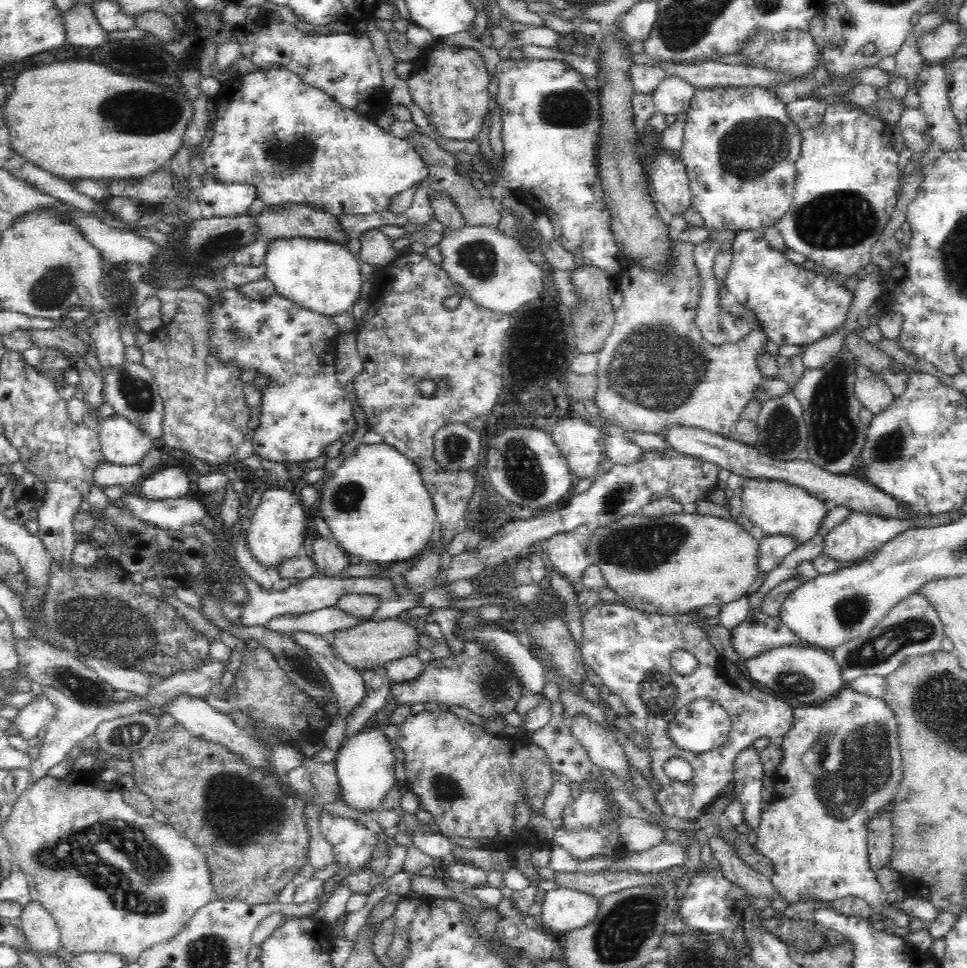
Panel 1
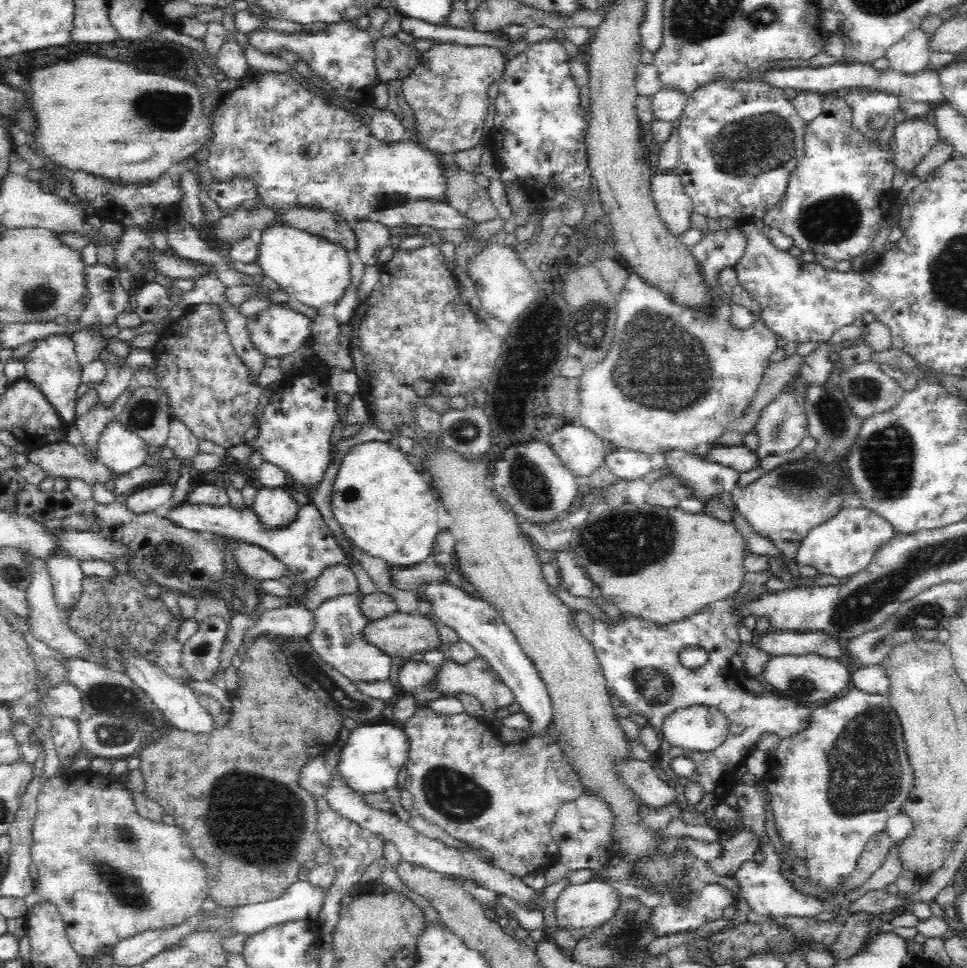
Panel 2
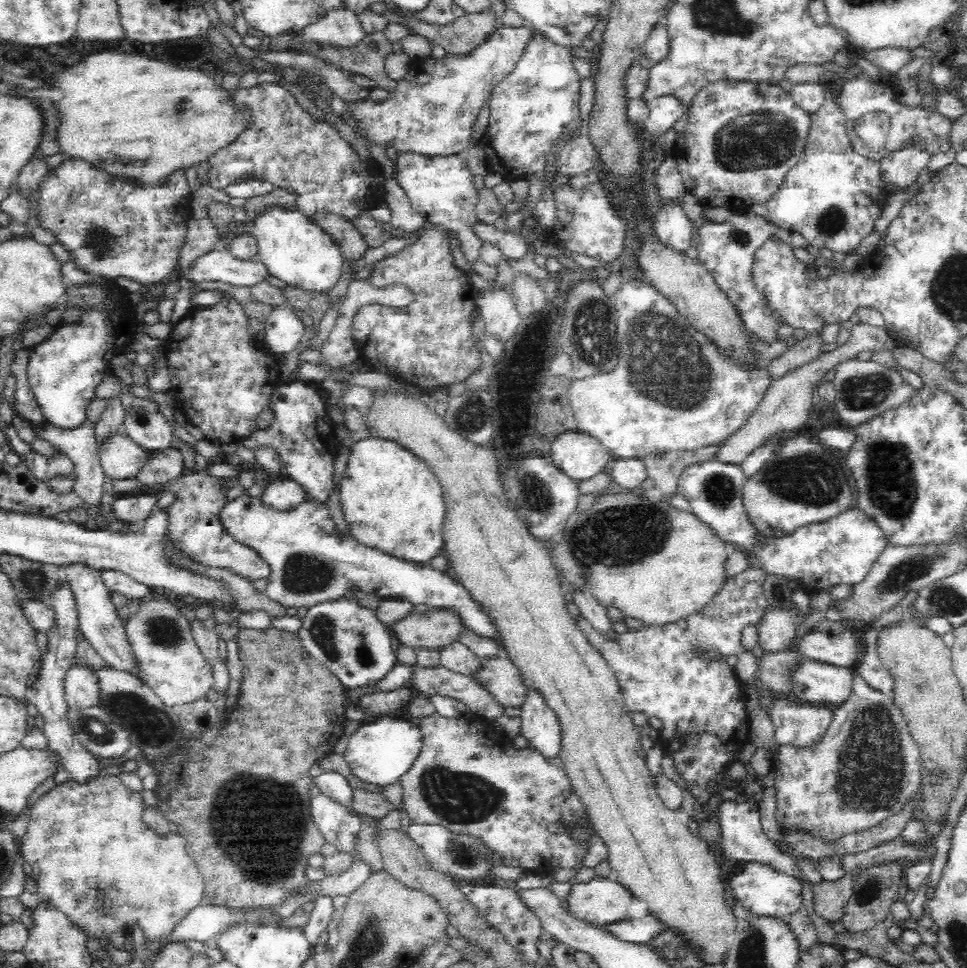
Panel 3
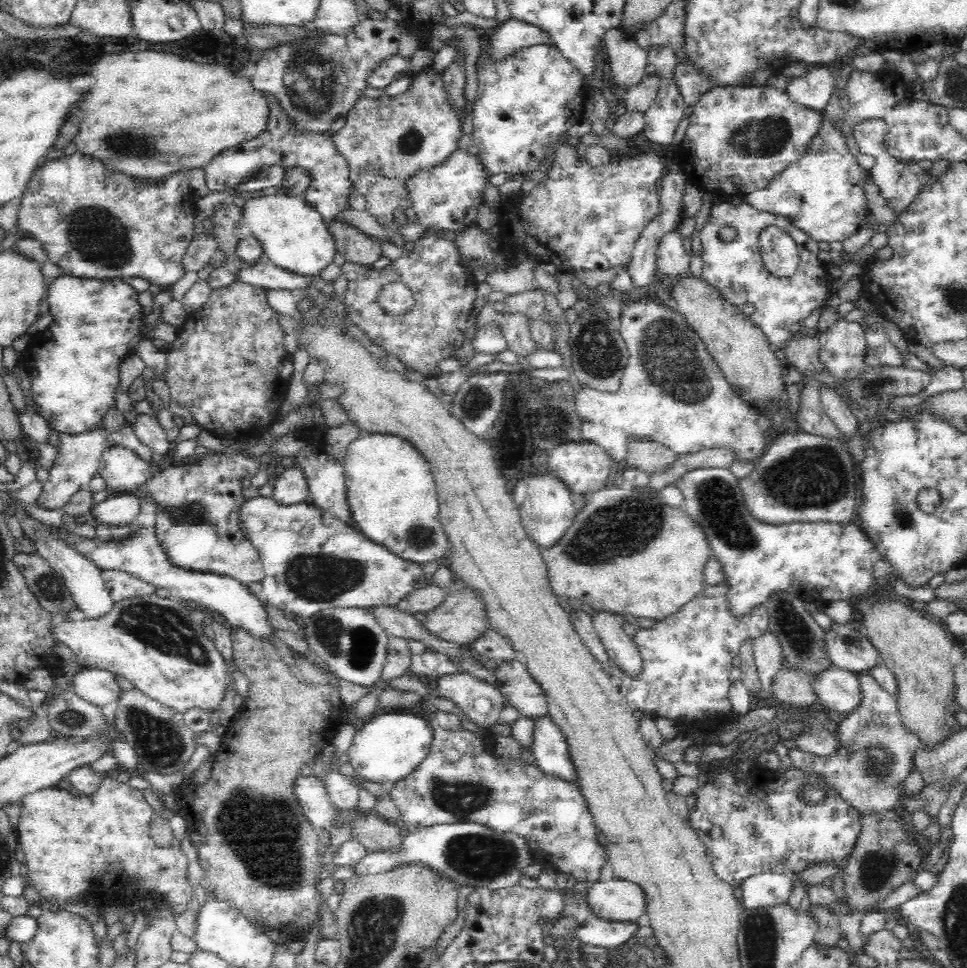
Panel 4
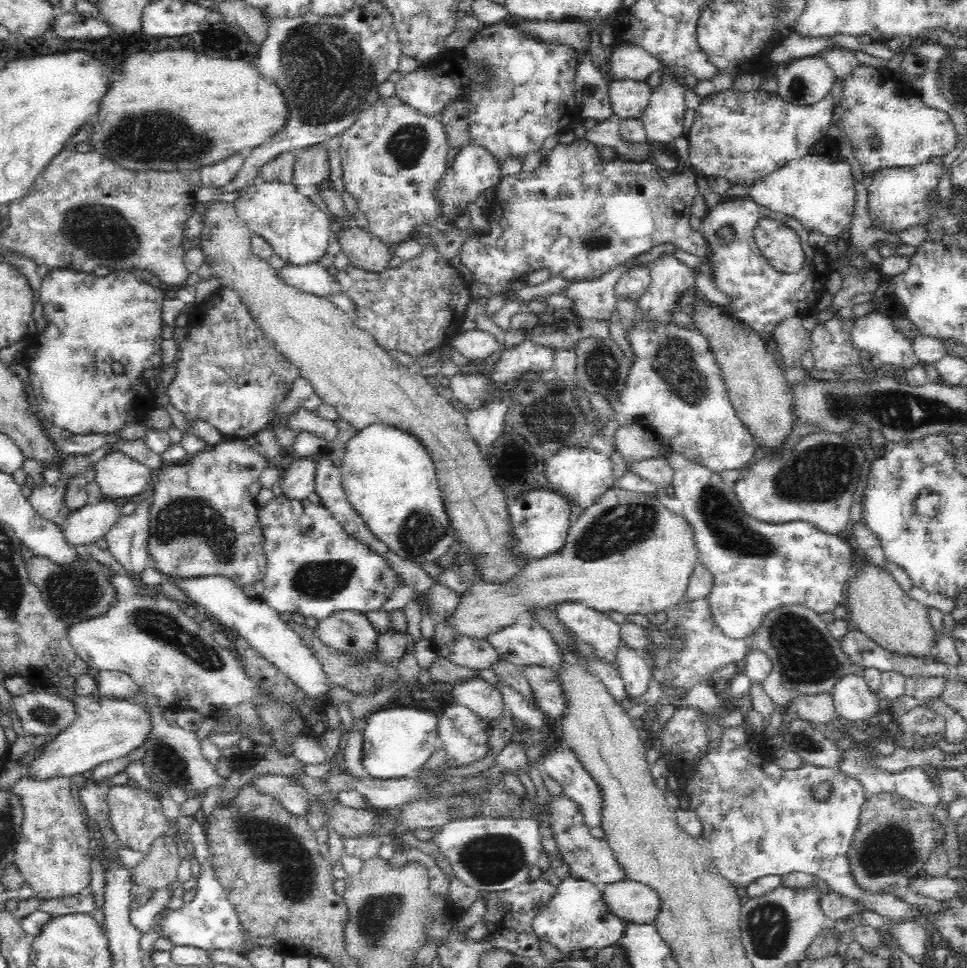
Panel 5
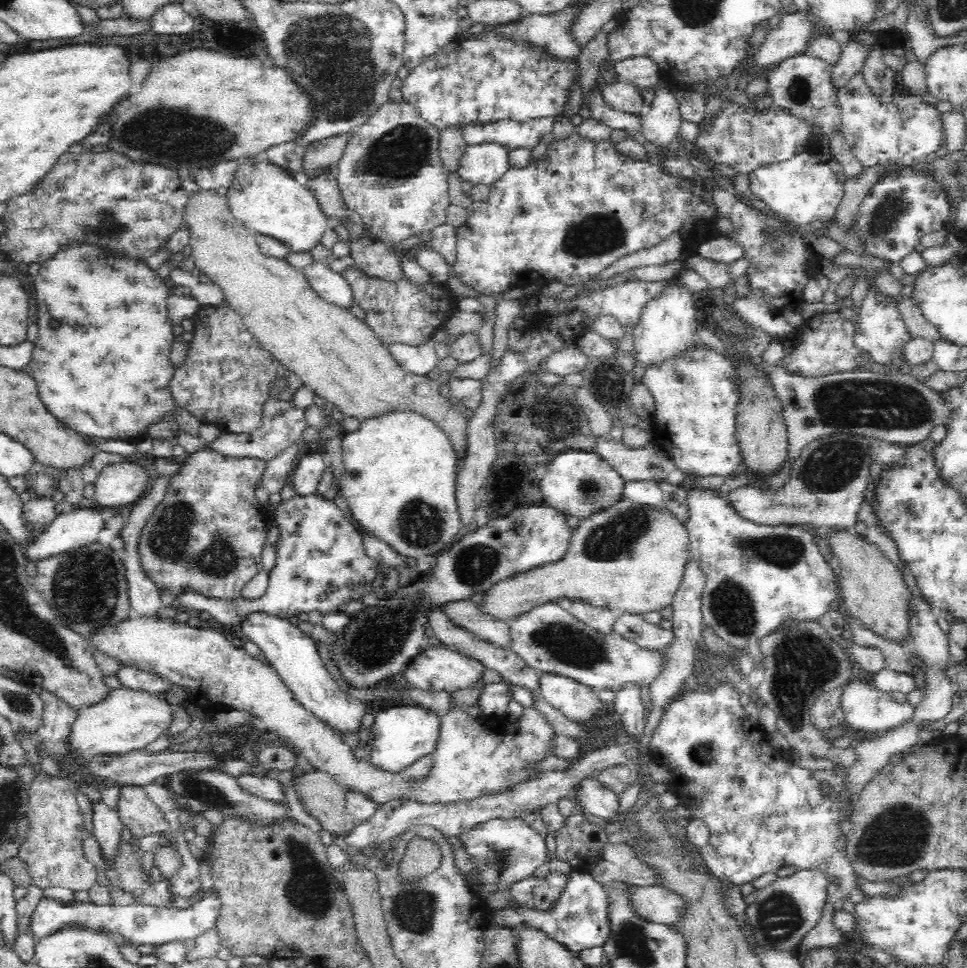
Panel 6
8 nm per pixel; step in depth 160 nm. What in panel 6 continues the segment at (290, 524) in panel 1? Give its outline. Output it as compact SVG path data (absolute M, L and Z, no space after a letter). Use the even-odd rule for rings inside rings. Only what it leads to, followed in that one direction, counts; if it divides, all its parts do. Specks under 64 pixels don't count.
M306 453L300 459L293 474L292 486L295 494L309 495L316 492L321 476L329 465L324 457L321 453Z

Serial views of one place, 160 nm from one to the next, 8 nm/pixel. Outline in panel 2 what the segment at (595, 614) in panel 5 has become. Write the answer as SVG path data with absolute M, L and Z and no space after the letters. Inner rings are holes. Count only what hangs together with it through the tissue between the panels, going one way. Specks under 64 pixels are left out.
M770 568L758 572L744 573L744 580L734 594L724 600L710 604L705 611L690 616L681 622L658 625L637 617L626 617L622 622L606 626L594 620L586 612L578 610L574 623L580 633L590 641L598 656L602 674L605 676L608 692L616 696L632 714L648 718L650 725L658 733L660 747L656 755L660 759L660 774L672 785L682 788L689 781L701 785L703 796L696 804L696 814L702 815L708 806L718 804L718 798L724 796L735 784L734 768L743 764L750 750L764 733L778 735L782 739L794 737L805 732L811 726L811 711L799 706L788 698L780 698L770 691L754 697L738 679L738 672L730 666L730 659L740 653L741 645L739 627L743 624L746 609L750 602L755 602L768 595L768 580L772 578ZM683 648L704 648L709 660L700 669L686 668L680 661ZM690 706L707 706L717 708L729 723L729 733L720 746L706 752L691 751L672 746L665 740L662 728L666 718L672 716L678 708ZM685 756L694 761L695 771L687 777L680 777L672 769L672 760Z

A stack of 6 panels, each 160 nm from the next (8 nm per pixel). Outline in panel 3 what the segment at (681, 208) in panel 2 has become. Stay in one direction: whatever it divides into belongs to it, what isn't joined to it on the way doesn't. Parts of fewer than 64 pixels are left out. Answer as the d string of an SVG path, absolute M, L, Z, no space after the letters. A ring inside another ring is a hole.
M678 202L659 208L653 217L654 233L662 247L676 253L685 253L695 246L695 223L685 217Z

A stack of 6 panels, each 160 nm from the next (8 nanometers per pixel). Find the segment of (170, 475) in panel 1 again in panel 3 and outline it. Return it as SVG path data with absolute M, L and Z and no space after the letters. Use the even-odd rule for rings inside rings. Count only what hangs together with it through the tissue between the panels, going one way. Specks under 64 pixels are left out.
M117 495L110 511L118 522L127 526L139 526L157 508L158 495Z

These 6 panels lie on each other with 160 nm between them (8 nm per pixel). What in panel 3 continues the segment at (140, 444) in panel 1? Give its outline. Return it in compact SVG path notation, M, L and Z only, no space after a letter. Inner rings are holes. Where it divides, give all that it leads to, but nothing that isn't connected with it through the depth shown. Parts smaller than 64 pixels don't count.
M113 434L98 449L106 480L128 480L136 477L148 462L146 452L127 434Z

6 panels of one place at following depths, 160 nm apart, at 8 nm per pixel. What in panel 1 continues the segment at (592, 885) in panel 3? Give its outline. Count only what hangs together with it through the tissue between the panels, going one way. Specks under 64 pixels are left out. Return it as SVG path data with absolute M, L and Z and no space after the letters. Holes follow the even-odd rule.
M558 887L544 894L542 900L542 928L569 933L590 924L600 910L600 899L590 893Z

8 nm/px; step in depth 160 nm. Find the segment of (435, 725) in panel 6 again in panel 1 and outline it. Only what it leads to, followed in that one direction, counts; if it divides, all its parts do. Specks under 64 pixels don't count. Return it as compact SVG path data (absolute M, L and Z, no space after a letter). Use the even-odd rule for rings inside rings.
M372 722L364 730L350 736L342 743L336 763L336 775L342 791L342 800L358 810L380 809L381 800L394 788L398 781L394 776L394 744L384 734L382 724Z

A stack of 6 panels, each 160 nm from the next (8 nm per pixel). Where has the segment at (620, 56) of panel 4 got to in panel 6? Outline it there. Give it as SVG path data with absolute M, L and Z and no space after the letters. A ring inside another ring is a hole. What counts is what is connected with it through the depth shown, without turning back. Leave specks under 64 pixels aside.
M632 56L613 63L614 79L636 86L639 90L652 88L660 80L660 62L644 56Z

